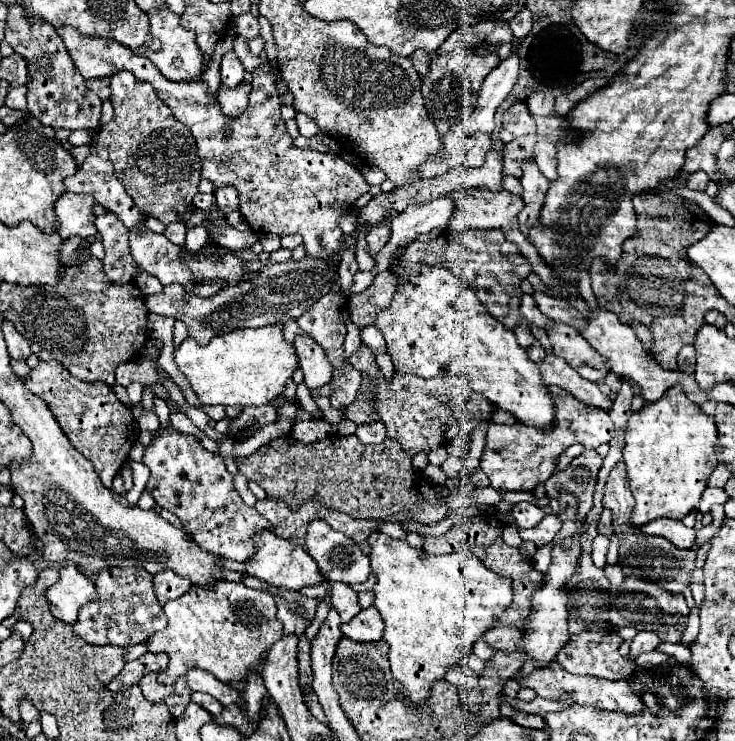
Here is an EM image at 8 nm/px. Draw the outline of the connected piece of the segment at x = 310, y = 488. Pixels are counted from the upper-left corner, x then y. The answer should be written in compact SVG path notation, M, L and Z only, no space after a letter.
M287 434L271 440L269 444L263 444L249 458L239 458L235 462L239 466L239 472L247 476L247 480L255 480L267 492L269 498L283 498L293 508L307 498L319 498L325 506L345 512L351 518L391 520L391 516L395 514L407 514L409 522L419 522L423 526L433 526L445 520L447 514L451 512L445 502L447 496L439 494L435 490L437 486L429 478L423 478L421 472L415 472L411 456L399 446L399 442L393 442L391 438L385 438L381 444L363 444L355 434L353 436L329 434L323 440L305 444Z

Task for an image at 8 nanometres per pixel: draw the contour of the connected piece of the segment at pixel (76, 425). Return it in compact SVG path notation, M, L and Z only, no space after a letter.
M39 362L27 378L23 378L27 388L33 394L39 394L51 408L55 420L71 440L71 444L93 462L95 472L99 474L103 486L111 488L113 478L119 474L121 466L129 458L133 442L137 442L139 426L127 406L123 406L109 384L105 382L83 382L69 374L69 370L55 362Z

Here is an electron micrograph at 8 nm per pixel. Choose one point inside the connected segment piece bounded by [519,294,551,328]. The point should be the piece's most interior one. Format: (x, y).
(529, 310)

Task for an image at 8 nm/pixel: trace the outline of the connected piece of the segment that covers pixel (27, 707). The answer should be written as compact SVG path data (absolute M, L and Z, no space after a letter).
M25 696L19 704L21 704L19 708L23 708L23 712L21 712L21 720L23 720L23 724L29 724L40 720L39 710L37 710L35 706L31 706L31 700L29 700L27 696Z

